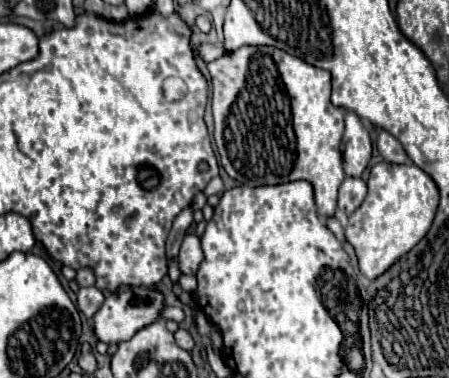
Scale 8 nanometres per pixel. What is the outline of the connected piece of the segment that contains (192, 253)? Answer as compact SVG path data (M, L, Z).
M186 235L180 253L178 253L178 261L180 261L180 271L182 273L196 273L200 263L204 259L204 253L200 249L200 239L198 235Z

